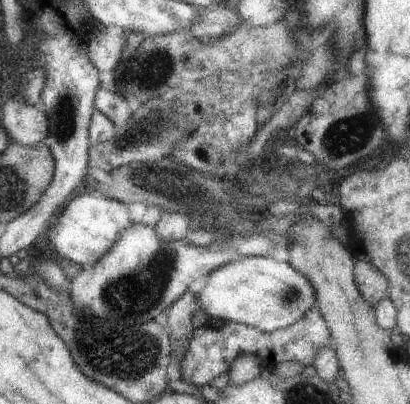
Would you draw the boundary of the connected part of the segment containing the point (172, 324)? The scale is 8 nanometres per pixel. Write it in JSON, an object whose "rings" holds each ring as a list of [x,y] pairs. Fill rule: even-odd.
{"rings":[[[186,290],[168,308],[165,308],[166,329],[171,342],[167,380],[180,380],[180,360],[186,352],[188,336],[193,332],[190,318],[196,310],[196,293]]]}

